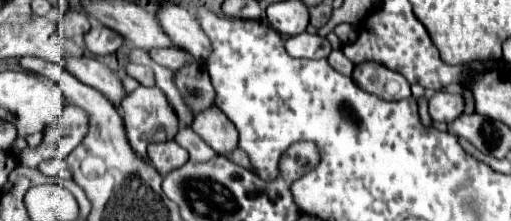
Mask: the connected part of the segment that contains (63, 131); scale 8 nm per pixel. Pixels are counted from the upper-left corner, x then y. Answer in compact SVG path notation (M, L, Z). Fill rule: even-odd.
M65 105L59 121L53 127L45 129L43 141L37 147L25 147L19 153L19 163L25 167L37 167L41 161L51 157L65 159L81 143L87 127L87 113L81 107Z

